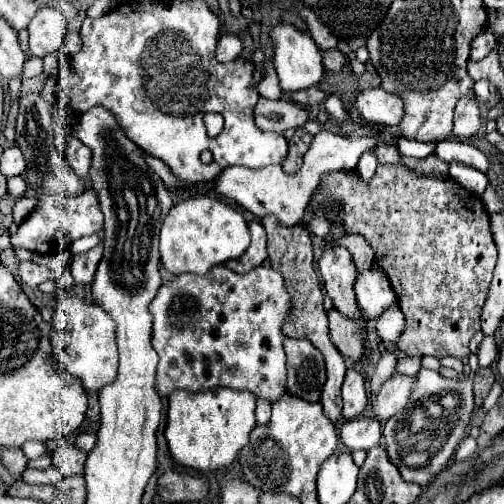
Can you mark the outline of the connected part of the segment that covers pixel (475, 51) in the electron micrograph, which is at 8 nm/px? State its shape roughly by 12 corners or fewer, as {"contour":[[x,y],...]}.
{"contour":[[489,28],[471,44],[471,60],[485,58],[495,48],[495,36]]}

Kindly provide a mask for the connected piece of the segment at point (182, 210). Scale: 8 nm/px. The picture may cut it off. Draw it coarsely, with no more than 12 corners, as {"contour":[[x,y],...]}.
{"contour":[[208,196],[163,220],[161,262],[203,276],[249,246],[245,218]]}

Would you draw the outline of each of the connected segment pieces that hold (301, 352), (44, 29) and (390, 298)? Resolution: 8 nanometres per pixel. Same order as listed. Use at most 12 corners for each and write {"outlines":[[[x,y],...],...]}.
{"outlines":[[[285,338],[287,392],[319,402],[325,358],[307,338]],[[55,8],[29,22],[29,52],[45,56],[65,42],[67,22]],[[357,272],[353,292],[367,318],[397,300],[387,274]]]}

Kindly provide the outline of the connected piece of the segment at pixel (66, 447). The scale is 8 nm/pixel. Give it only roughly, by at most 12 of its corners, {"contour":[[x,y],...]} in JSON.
{"contour":[[62,439],[52,452],[63,476],[83,474],[87,454]]}

